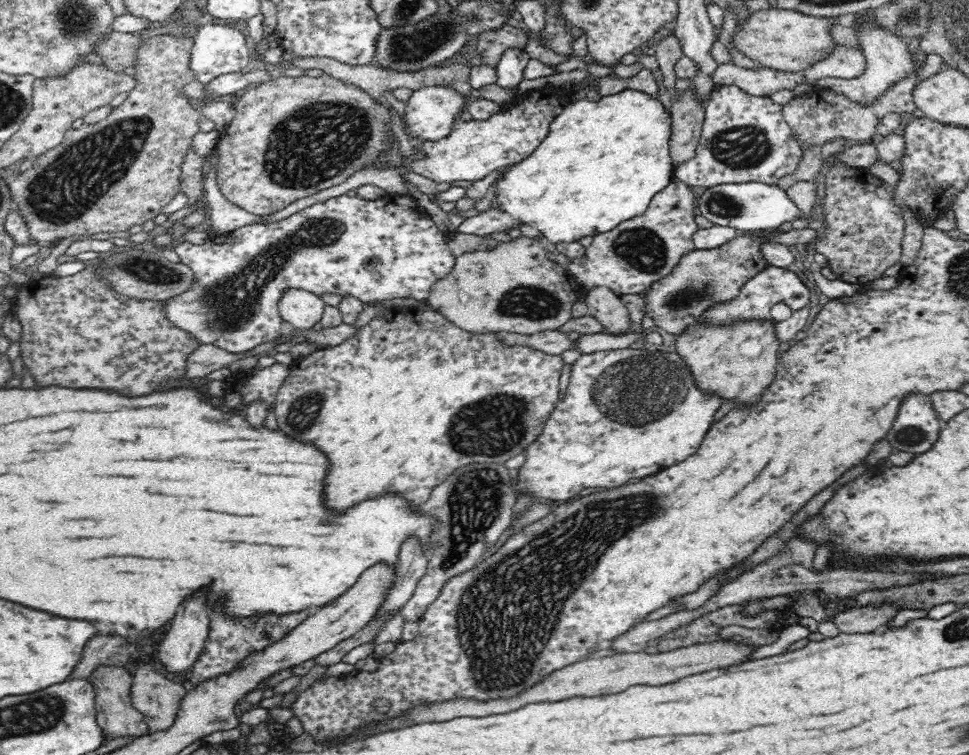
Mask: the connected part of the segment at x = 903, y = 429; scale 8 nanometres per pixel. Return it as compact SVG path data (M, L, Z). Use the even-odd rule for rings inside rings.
M912 392L902 400L894 426L886 438L898 450L922 454L936 442L942 427L943 422L934 412L930 400L922 392Z

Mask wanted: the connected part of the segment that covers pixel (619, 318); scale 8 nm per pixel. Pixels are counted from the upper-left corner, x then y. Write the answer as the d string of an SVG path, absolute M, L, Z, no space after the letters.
M594 286L585 290L582 302L586 304L594 320L602 323L610 334L624 334L632 323L619 295L606 286Z

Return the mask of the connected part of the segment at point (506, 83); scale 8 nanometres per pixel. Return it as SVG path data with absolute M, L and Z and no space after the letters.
M510 48L502 54L496 70L496 86L500 88L517 88L524 78L523 73L530 60L524 48Z

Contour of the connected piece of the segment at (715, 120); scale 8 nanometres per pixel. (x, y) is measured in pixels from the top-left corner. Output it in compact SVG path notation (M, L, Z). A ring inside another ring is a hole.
M717 85L711 90L705 103L705 119L701 137L691 156L683 163L675 165L674 178L689 187L708 188L717 184L742 184L750 181L760 184L776 185L782 176L796 170L804 148L797 144L793 132L782 118L781 106L770 97L748 94L736 85Z

